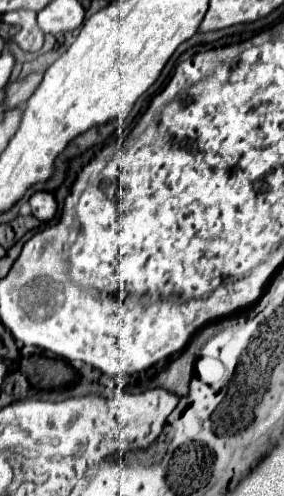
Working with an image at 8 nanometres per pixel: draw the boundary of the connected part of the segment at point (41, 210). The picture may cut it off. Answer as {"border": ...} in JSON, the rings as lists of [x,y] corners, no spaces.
{"border":[[[36,191],[28,203],[32,207],[32,215],[40,221],[50,221],[56,215],[56,199],[48,191]]]}

